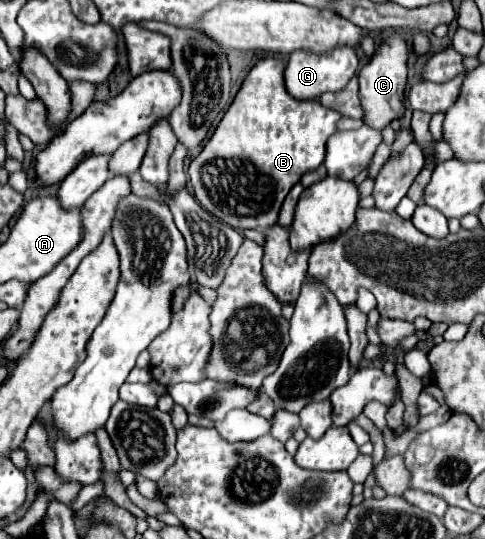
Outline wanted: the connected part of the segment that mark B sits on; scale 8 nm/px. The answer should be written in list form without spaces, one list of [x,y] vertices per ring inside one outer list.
[[[277,58],[259,60],[243,80],[241,90],[237,92],[233,104],[225,112],[207,146],[189,164],[189,180],[197,202],[211,216],[229,224],[235,230],[269,228],[277,222],[283,198],[305,172],[317,168],[323,162],[327,138],[335,134],[337,122],[343,118],[341,112],[319,104],[317,98],[295,100],[293,96],[289,96],[283,84],[283,70],[285,70],[283,60]]]

